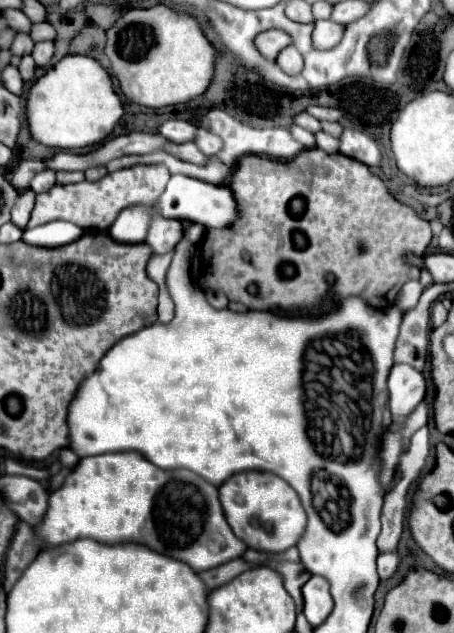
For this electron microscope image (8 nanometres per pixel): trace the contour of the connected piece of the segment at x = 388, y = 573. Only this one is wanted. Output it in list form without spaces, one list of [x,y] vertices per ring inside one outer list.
[[[388,551],[388,553],[380,553],[378,555],[378,575],[380,579],[388,579],[396,573],[400,565],[400,555],[396,551]]]

